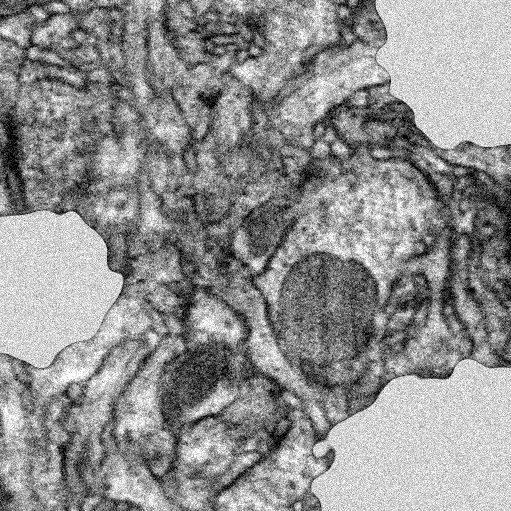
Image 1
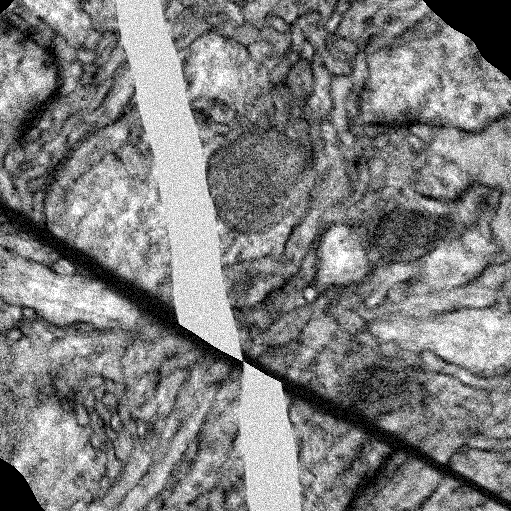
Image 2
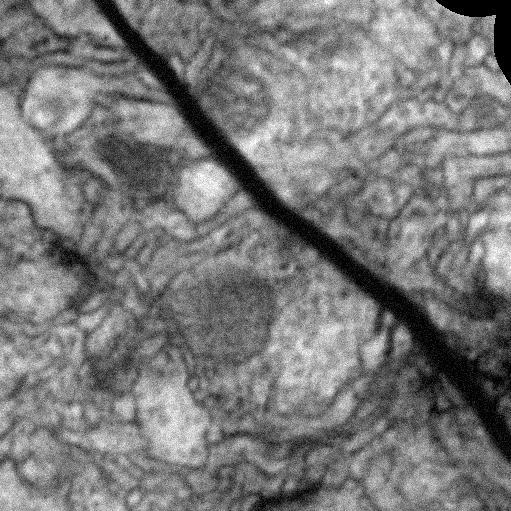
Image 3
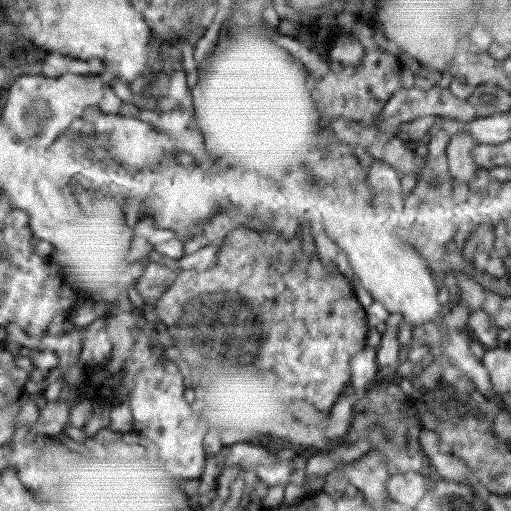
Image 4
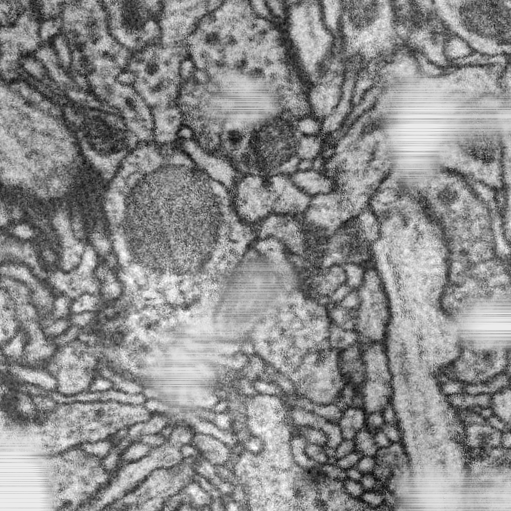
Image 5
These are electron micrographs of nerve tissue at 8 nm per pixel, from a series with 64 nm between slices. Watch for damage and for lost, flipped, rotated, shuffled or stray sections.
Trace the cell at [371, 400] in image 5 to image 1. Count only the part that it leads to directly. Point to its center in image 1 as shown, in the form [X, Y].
[166, 66]

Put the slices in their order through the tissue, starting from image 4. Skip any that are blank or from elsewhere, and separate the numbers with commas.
4, 3, 2, 1, 5

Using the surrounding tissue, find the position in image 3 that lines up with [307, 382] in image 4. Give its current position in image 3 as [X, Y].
[313, 369]

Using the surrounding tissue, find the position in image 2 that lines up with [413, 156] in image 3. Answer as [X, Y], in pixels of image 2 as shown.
[175, 443]

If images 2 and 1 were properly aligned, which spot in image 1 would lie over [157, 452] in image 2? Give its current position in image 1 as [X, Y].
[151, 67]

